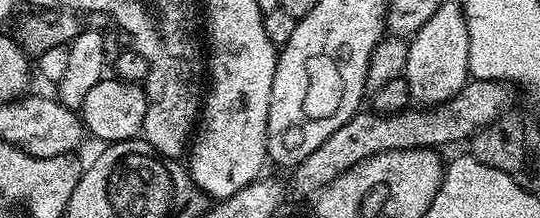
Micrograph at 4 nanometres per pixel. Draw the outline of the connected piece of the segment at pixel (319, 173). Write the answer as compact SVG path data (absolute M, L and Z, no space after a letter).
M469 78L468 84L453 99L447 99L445 103L438 103L427 109L416 109L420 111L405 109L395 113L377 113L371 109L361 109L356 112L354 117L350 117L350 121L346 121L346 125L342 125L342 129L334 129L334 133L330 133L330 137L326 137L326 141L322 141L322 145L318 145L318 149L314 149L314 153L310 153L310 157L306 157L291 168L291 194L293 191L296 195L315 196L316 192L321 191L326 185L330 185L330 181L334 181L334 177L342 177L342 173L346 173L346 169L354 169L354 165L358 165L378 153L390 153L410 147L444 149L447 143L460 143L463 139L464 142L471 140L472 136L477 135L483 127L490 126L501 115L509 114L513 110L512 91L514 91L513 84L502 79Z

